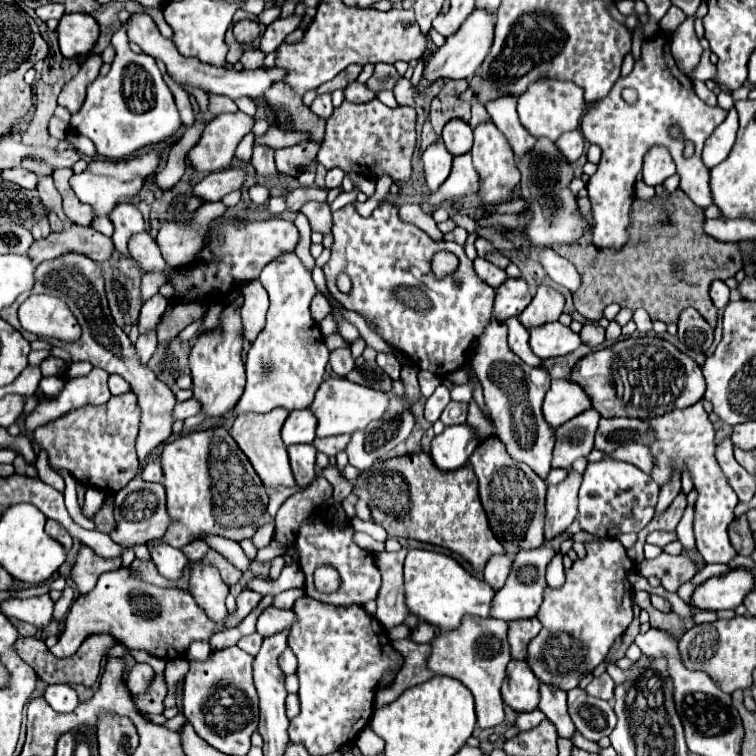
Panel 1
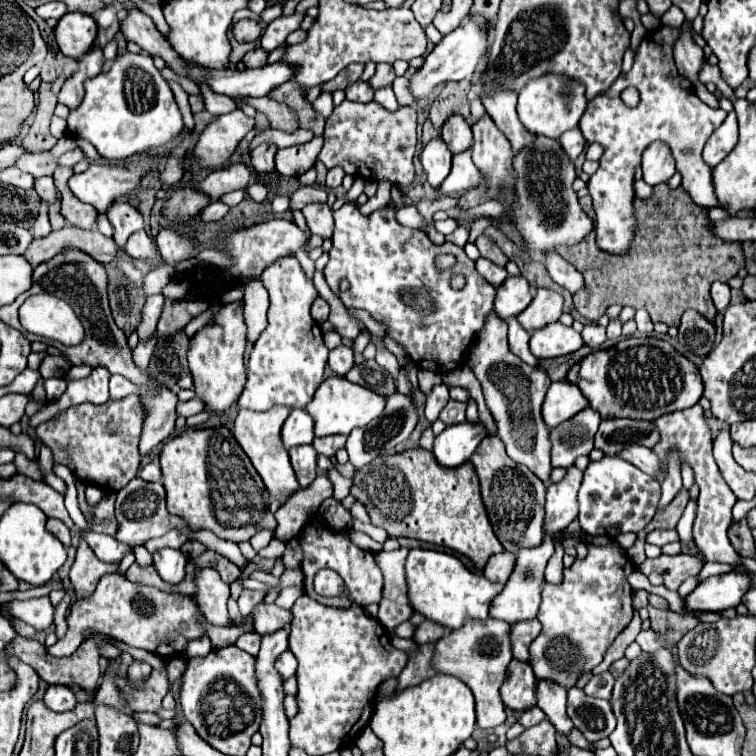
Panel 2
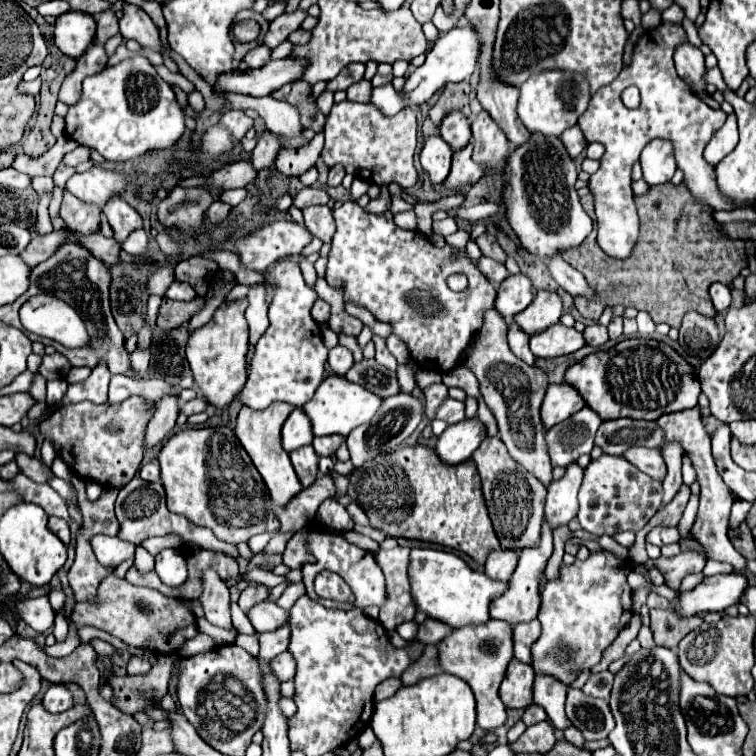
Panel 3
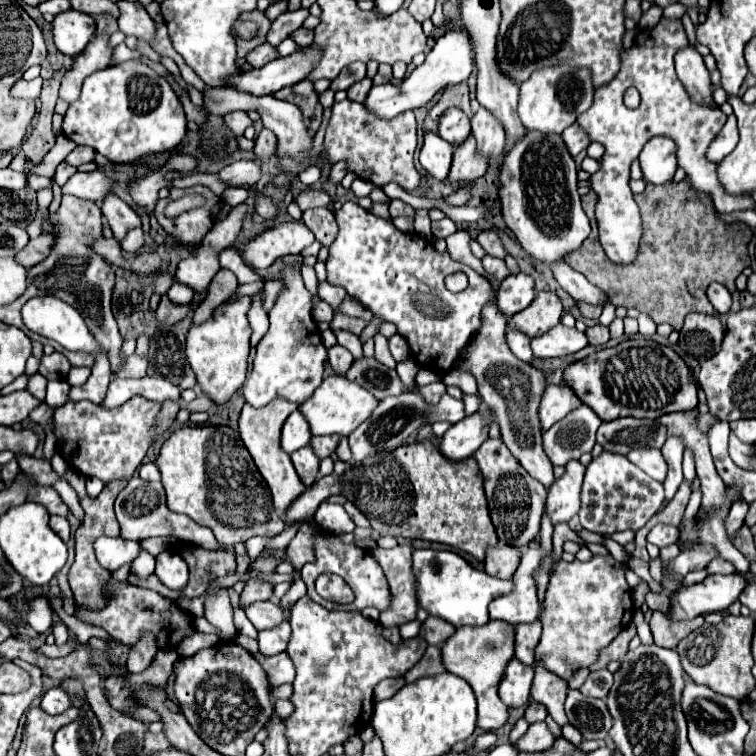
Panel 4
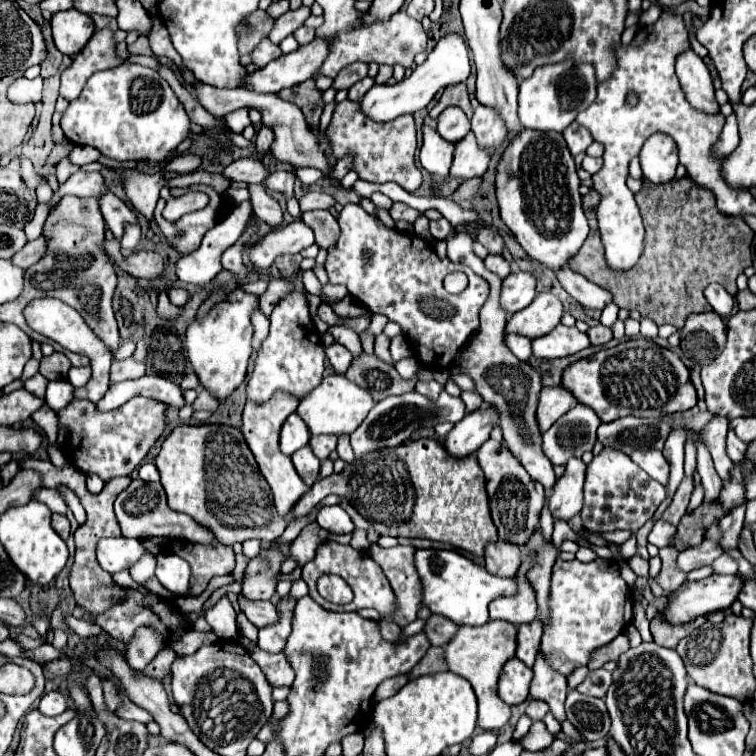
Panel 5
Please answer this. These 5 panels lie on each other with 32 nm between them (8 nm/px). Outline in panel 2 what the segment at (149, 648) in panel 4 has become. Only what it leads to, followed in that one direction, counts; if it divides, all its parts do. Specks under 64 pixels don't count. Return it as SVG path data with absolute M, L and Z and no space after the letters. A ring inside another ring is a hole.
M134 660L132 666L128 668L128 680L132 682L134 688L142 688L142 684L144 684L144 680L150 676L150 672L152 672L152 666L150 666L150 664Z

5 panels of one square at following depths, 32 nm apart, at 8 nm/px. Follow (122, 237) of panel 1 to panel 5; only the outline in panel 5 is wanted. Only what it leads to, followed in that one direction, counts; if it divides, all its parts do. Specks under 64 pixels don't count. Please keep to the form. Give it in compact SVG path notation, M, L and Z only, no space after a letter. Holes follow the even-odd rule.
M104 192L100 196L100 210L102 210L102 216L106 220L106 226L112 230L112 234L116 236L116 240L122 238L126 224L138 224L138 218L136 218L134 210L128 208L112 192Z

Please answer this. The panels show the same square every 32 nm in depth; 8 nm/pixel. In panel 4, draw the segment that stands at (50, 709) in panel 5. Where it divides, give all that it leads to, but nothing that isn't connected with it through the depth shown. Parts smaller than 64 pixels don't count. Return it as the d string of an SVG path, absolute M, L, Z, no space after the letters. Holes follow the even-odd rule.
M60 686L58 688L50 688L44 696L42 696L42 702L40 702L40 708L44 708L44 712L48 714L62 714L64 710L68 710L72 706L70 702L70 696L66 690L62 690Z

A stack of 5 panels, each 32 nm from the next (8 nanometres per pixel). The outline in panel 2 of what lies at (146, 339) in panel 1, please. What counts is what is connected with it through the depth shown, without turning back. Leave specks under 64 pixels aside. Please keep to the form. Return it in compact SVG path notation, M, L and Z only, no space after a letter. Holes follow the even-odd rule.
M148 338L148 340L140 340L138 346L134 348L134 362L140 366L140 368L146 368L148 366L148 360L152 358L154 354L154 346L156 346L156 338Z

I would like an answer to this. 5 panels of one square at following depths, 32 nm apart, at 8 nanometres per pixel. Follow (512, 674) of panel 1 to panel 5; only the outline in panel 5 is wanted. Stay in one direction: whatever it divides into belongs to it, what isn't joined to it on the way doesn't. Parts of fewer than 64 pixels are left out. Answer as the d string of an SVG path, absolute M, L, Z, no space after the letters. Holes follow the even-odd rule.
M512 658L504 664L498 682L498 696L510 704L518 706L528 698L528 688L532 682L532 668L522 664L518 658Z

